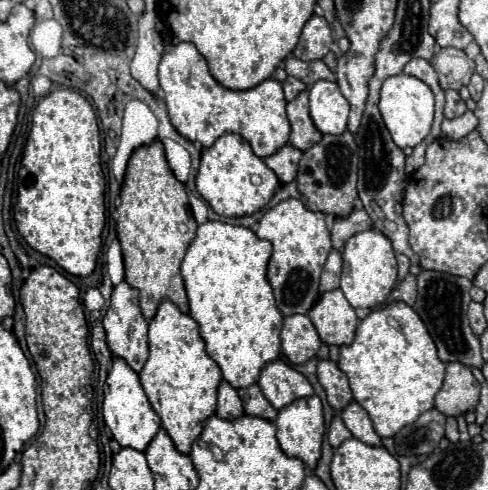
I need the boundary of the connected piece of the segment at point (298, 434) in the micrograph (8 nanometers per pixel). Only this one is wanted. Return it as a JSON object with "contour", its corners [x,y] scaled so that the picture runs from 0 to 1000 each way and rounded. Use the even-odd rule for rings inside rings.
{"contour":[[[652,806],[619,810],[578,831],[566,851],[566,892],[590,933],[611,933],[648,953],[664,892],[660,818]]]}

